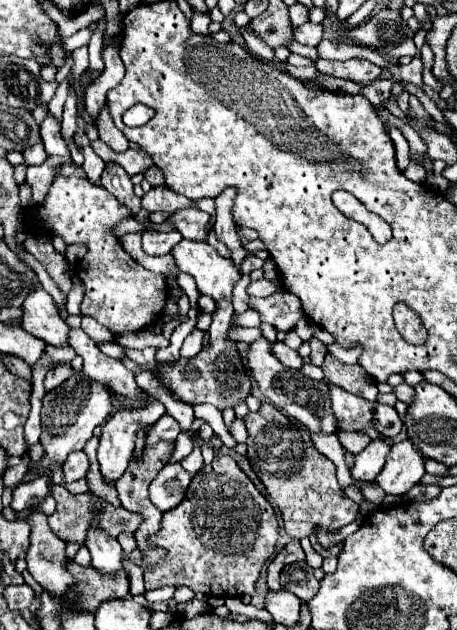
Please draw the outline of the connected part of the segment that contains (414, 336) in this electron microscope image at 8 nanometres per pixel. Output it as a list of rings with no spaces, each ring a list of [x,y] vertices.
[[[405,302],[395,304],[393,318],[395,318],[395,326],[397,326],[397,330],[405,342],[411,342],[417,346],[427,342],[427,330],[423,330],[421,318]]]

